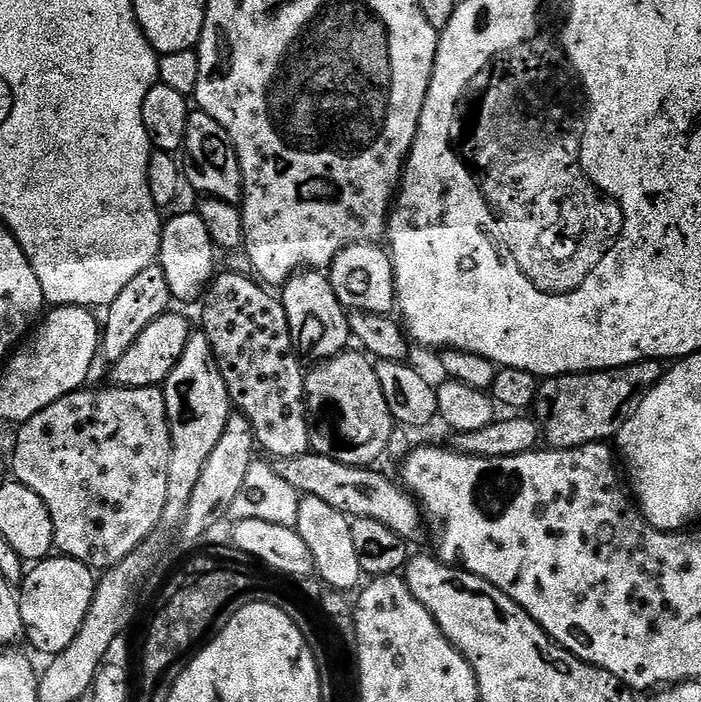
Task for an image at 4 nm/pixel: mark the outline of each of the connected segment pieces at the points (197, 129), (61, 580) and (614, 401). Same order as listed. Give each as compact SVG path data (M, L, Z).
M199 110L193 111L188 119L182 147L182 172L186 181L201 197L221 200L226 204L239 205L244 199L244 179L242 166L238 162L238 154L234 150L232 140L214 118L210 118Z
M52 554L47 558L33 563L27 569L26 575L18 588L18 599L22 610L22 622L27 643L32 643L40 652L45 652L45 657L57 656L82 630L82 622L86 622L86 614L92 605L92 599L96 593L98 576L87 564L78 562L74 558L63 554Z
M639 360L621 368L603 372L570 372L567 376L553 376L537 387L534 419L540 426L543 439L549 440L553 449L580 448L583 444L599 444L611 441L620 428L638 410L642 398L664 377L666 368L658 360Z

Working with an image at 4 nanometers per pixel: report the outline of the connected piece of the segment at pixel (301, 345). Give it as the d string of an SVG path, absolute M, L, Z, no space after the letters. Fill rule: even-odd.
M305 270L291 276L283 285L282 303L286 318L289 320L289 332L295 351L301 357L309 356L312 362L333 360L349 347L349 313L341 304L338 294L334 294L331 279L323 271Z

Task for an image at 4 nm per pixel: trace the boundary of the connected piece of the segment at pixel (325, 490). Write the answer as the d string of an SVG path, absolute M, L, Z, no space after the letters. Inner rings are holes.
M311 450L302 456L277 459L274 467L278 478L290 482L290 486L294 486L301 497L322 498L322 502L334 506L334 510L349 518L374 518L374 522L382 522L382 526L394 530L394 534L406 542L412 542L426 525L426 517L416 497L395 479L387 480L382 473L376 472L380 470L346 466L334 458L320 456Z

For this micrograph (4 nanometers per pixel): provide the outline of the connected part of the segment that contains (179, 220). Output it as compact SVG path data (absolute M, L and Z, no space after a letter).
M193 212L190 214L175 214L171 215L163 223L160 233L160 255L158 262L166 274L167 285L170 286L173 299L179 304L194 304L196 305L203 299L213 278L216 274L214 266L218 264L218 256L216 260L216 247L213 240L210 238L210 232L206 228L206 224L202 221L199 213Z

